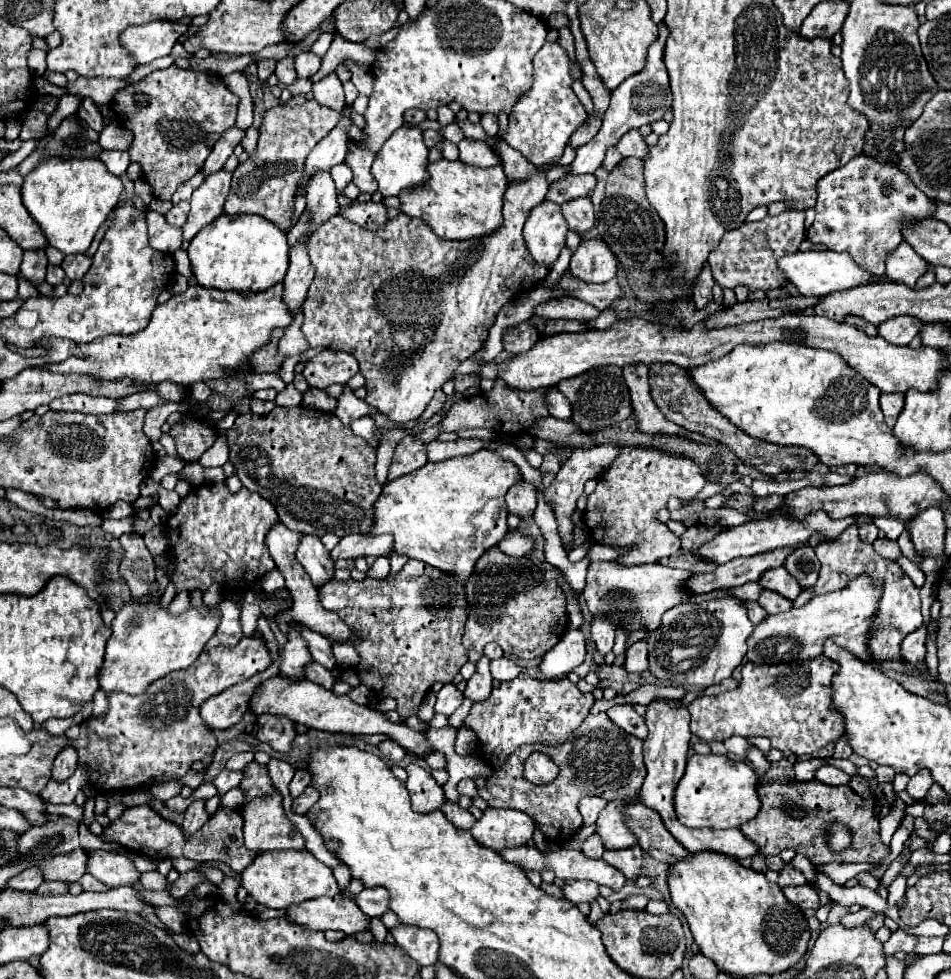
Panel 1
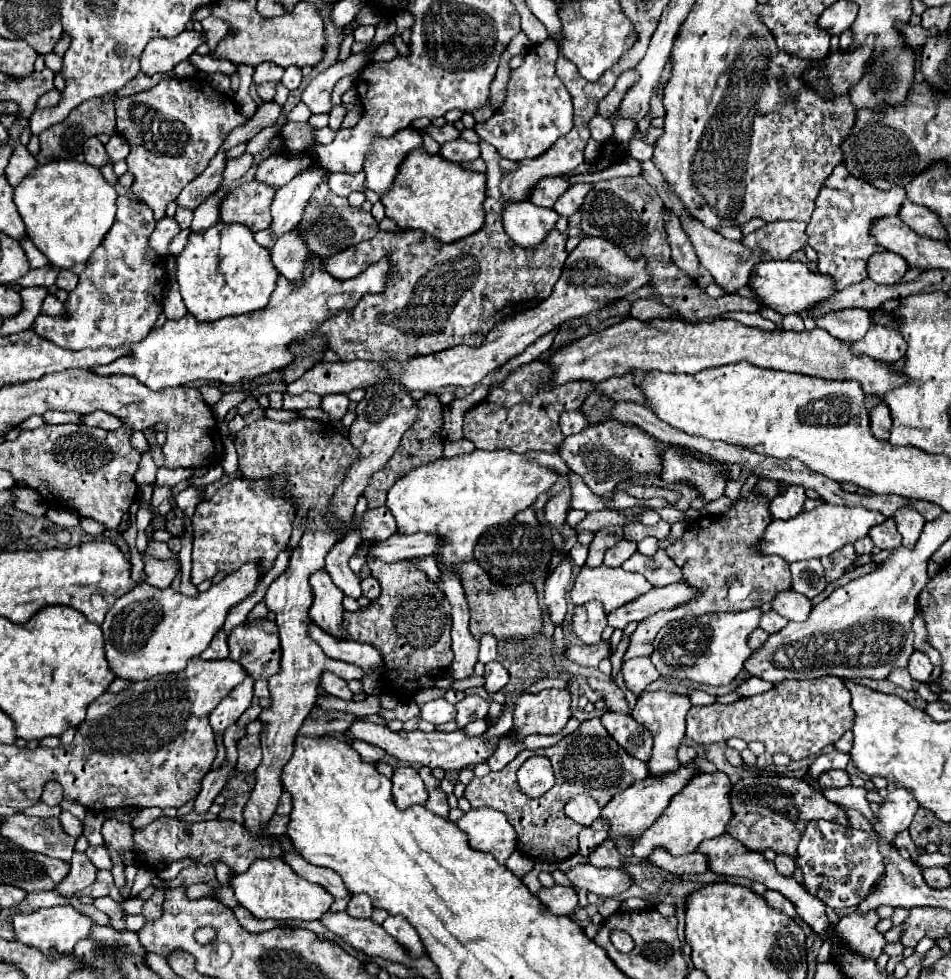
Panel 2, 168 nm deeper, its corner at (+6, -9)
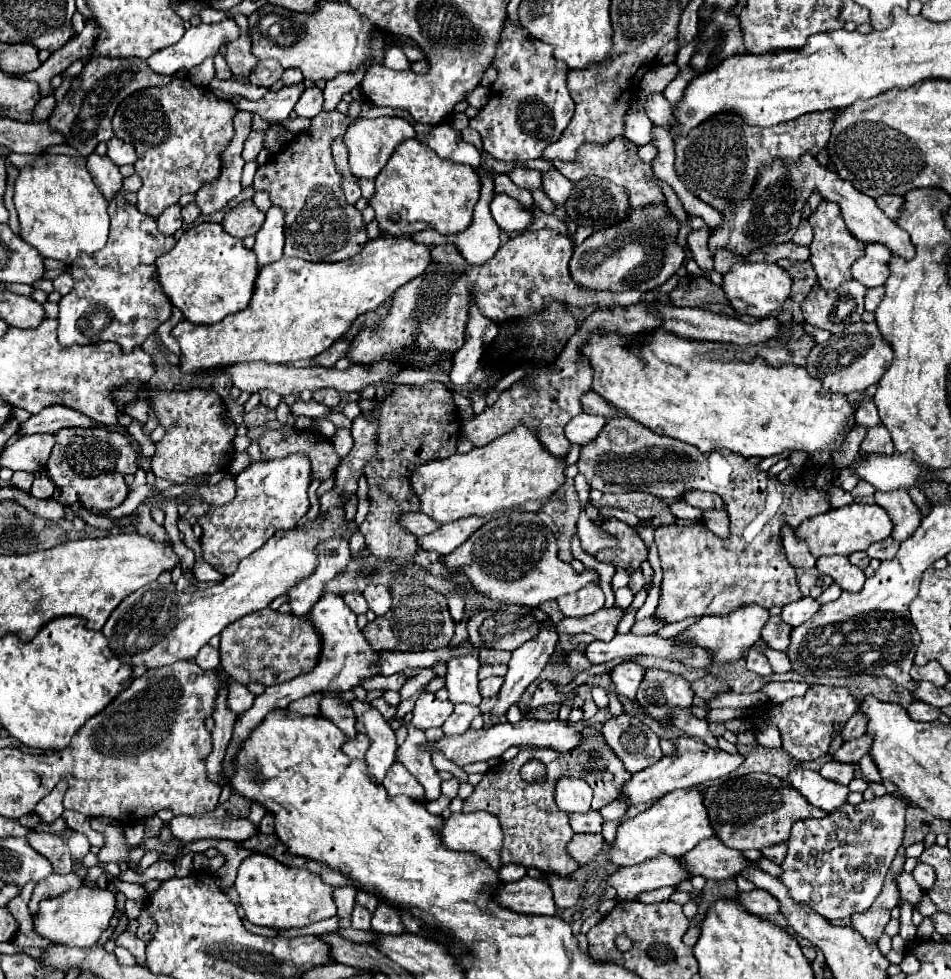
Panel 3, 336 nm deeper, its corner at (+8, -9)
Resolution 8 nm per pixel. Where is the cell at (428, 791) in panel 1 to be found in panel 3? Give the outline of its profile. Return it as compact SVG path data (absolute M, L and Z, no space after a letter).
M392 764L390 770L386 772L386 778L384 778L384 788L390 792L390 796L398 796L398 794L404 794L412 800L418 800L418 798L424 798L424 792L422 792L422 786L418 784L418 780L402 766L402 764Z

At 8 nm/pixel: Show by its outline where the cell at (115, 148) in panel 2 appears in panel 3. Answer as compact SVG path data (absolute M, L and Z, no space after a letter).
M112 138L108 144L108 158L116 164L116 166L124 166L124 164L134 164L136 162L136 152L132 144L126 144L120 138Z

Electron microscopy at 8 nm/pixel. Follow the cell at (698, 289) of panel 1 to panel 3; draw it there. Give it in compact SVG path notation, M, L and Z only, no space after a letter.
M624 136L614 138L610 144L600 146L600 144L582 144L582 148L578 148L578 156L570 162L564 160L552 160L554 168L564 174L568 180L578 182L586 176L598 176L598 178L606 178L614 184L622 184L626 188L630 206L634 208L642 208L646 204L654 204L654 202L662 202L664 194L658 186L658 178L652 172L652 164L640 160L638 156L638 146L634 142L630 142Z

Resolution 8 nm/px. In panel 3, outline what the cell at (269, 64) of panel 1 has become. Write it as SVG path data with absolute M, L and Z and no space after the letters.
M260 60L252 72L250 72L250 82L254 86L264 86L264 88L270 88L274 82L280 80L284 68L278 64L278 60Z

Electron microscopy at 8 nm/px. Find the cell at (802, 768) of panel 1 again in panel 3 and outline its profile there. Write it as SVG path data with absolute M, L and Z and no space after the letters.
M862 734L860 738L844 742L842 748L838 752L834 752L834 758L840 760L840 762L856 764L864 754L868 754L870 746L872 746L872 736L870 734Z

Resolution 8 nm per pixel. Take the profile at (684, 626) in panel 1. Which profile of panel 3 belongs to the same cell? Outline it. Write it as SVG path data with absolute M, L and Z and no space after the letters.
M748 604L742 606L726 616L702 616L698 624L690 626L688 630L684 630L680 634L680 638L684 642L690 642L694 646L702 646L710 652L714 652L714 664L728 664L738 660L746 648L750 648L752 644L756 644L760 640L760 632L764 628L764 624L768 622L770 614L766 608L758 606L758 604Z

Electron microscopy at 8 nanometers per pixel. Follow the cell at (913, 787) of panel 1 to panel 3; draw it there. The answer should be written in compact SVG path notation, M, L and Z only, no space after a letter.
M886 794L858 806L842 804L824 818L798 820L788 838L788 854L778 880L798 904L806 904L828 922L866 912L882 892L886 872L902 844L908 804Z

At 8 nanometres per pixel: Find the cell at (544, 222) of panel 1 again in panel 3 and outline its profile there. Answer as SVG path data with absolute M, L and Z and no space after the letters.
M494 192L492 202L490 202L490 212L492 212L496 224L506 232L522 232L534 220L532 210L522 208L522 204L518 204L518 200L514 200L508 194Z

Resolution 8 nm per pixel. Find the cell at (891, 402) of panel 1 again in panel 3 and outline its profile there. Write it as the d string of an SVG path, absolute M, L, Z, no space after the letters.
M884 424L868 428L868 434L860 446L860 454L882 454L882 456L892 456L894 446L890 440L890 432L884 428Z

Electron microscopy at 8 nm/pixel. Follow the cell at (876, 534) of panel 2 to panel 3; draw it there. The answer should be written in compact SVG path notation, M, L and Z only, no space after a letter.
M886 538L886 540L878 542L878 544L872 544L872 546L866 550L866 554L868 554L868 558L876 558L876 560L884 562L884 560L892 560L892 558L896 556L898 546L900 546L898 542L894 542L892 538Z

